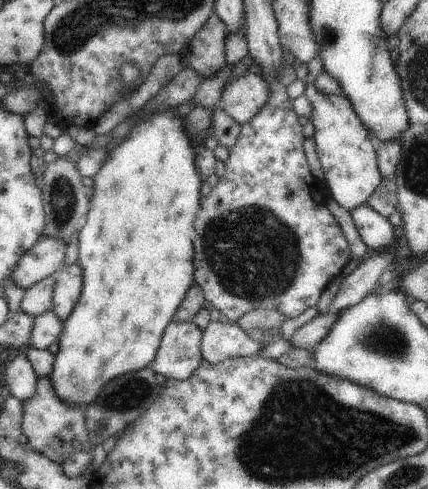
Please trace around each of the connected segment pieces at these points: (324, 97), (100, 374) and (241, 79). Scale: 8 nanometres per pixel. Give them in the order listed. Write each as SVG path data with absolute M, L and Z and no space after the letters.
M314 84L306 85L304 95L312 104L310 118L314 125L315 150L324 173L324 185L340 206L351 211L367 202L382 180L378 169L375 143L355 113L352 103L342 93L323 93Z
M176 106L166 114L144 120L146 124L140 124L138 128L134 128L134 134L130 136L130 140L126 144L122 144L120 148L116 148L114 152L110 152L106 164L100 169L100 172L93 176L92 196L94 198L90 199L92 208L86 215L86 226L83 224L79 230L78 239L77 260L82 267L83 287L78 302L74 305L70 316L63 322L63 333L59 336L58 352L55 354L52 372L49 376L55 395L65 405L69 405L69 408L86 410L87 407L94 404L98 392L102 392L102 388L108 382L112 382L114 378L118 378L122 374L146 368L154 360L158 344L160 344L166 327L173 321L174 312L178 310L186 290L194 283L194 248L198 248L198 226L194 226L194 218L200 212L200 178L198 178L196 166L194 166L194 151L190 148L191 137L185 134L183 126L187 110L186 106Z
M255 71L230 79L222 89L220 105L236 122L249 123L266 104L269 97L267 82Z

